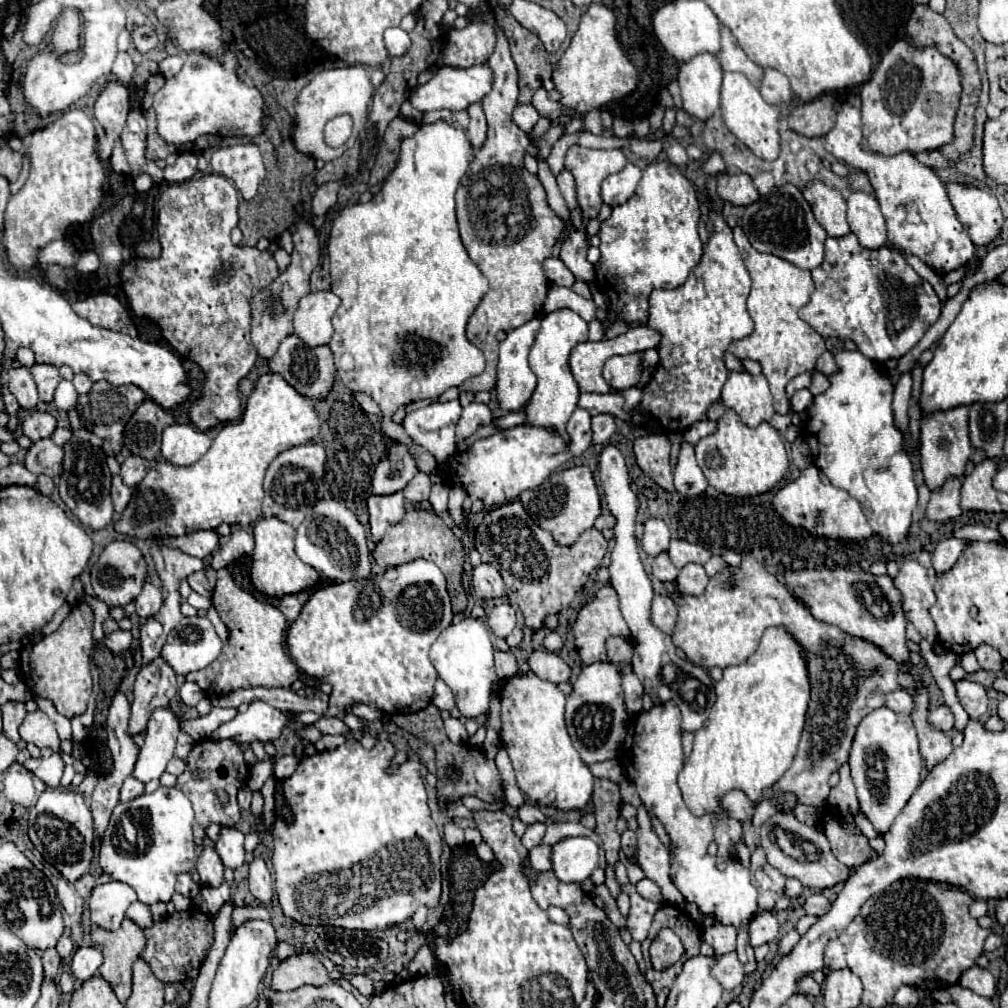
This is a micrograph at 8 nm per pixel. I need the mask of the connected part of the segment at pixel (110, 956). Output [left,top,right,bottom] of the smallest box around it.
[91,918,145,1002]

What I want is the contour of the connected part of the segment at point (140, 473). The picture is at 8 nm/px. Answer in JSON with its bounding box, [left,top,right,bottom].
[121,456,149,486]

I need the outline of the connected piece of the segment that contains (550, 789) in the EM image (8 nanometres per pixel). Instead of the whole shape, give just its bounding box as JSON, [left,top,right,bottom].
[501,670,593,810]

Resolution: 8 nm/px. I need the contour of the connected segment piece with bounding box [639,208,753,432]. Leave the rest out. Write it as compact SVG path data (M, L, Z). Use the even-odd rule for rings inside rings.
M715 208L709 210L705 226L709 230L709 242L703 250L701 262L691 270L687 282L675 290L653 290L649 298L649 326L659 330L663 340L657 348L661 356L659 366L651 378L651 384L643 388L643 400L639 402L639 408L659 424L661 432L685 432L693 422L705 420L707 406L719 402L721 388L729 376L729 370L723 364L723 352L733 340L745 338L753 332L753 320L745 308L745 300L751 290L751 278L733 242L731 228L725 224L723 216L715 212Z

